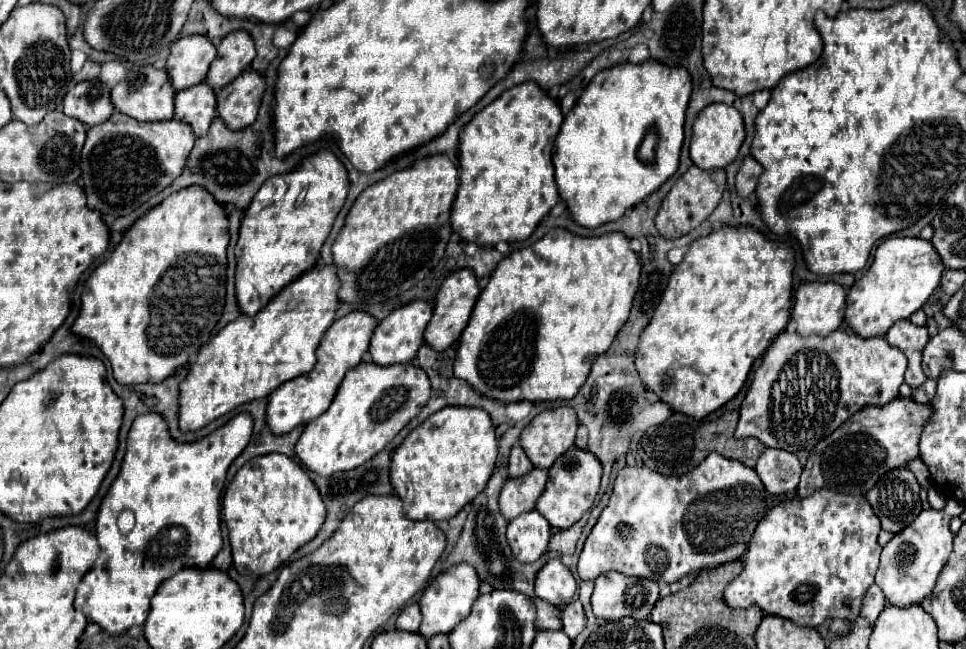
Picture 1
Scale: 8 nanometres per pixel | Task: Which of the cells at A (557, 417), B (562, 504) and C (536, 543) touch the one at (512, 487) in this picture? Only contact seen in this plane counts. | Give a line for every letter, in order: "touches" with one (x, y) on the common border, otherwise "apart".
A: touches (541, 467)
B: touches (543, 489)
C: touches (521, 514)

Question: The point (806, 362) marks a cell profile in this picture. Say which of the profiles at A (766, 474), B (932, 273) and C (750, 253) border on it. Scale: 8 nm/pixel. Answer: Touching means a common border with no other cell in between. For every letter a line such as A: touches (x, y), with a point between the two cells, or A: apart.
A: touches (782, 449)
B: touches (863, 337)
C: touches (772, 340)

